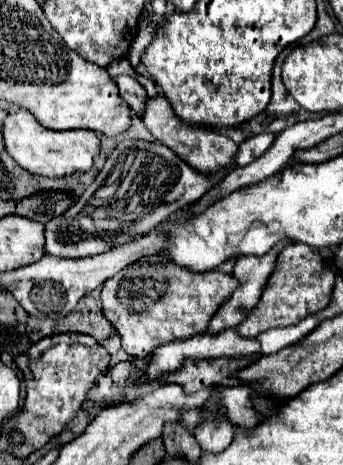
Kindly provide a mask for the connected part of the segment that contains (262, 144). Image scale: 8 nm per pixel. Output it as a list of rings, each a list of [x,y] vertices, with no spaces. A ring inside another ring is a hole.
[[[257,134],[247,138],[243,144],[239,144],[239,152],[235,158],[237,166],[251,164],[259,156],[263,156],[263,152],[267,152],[267,148],[271,148],[273,142],[275,142],[275,136],[267,136],[267,134]]]

